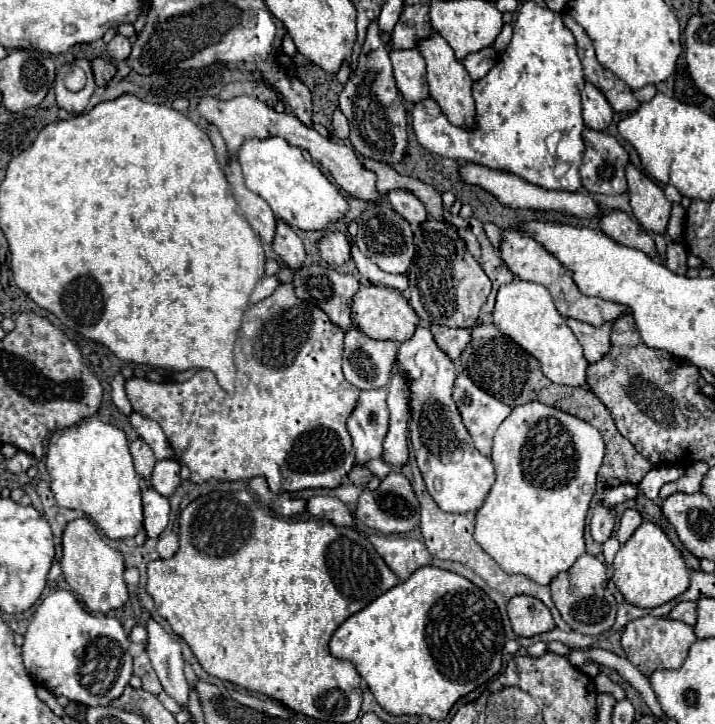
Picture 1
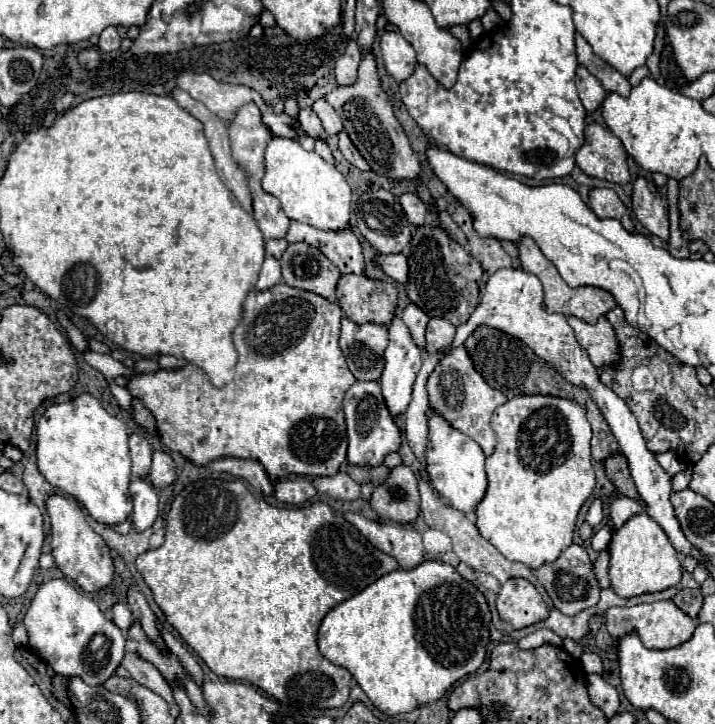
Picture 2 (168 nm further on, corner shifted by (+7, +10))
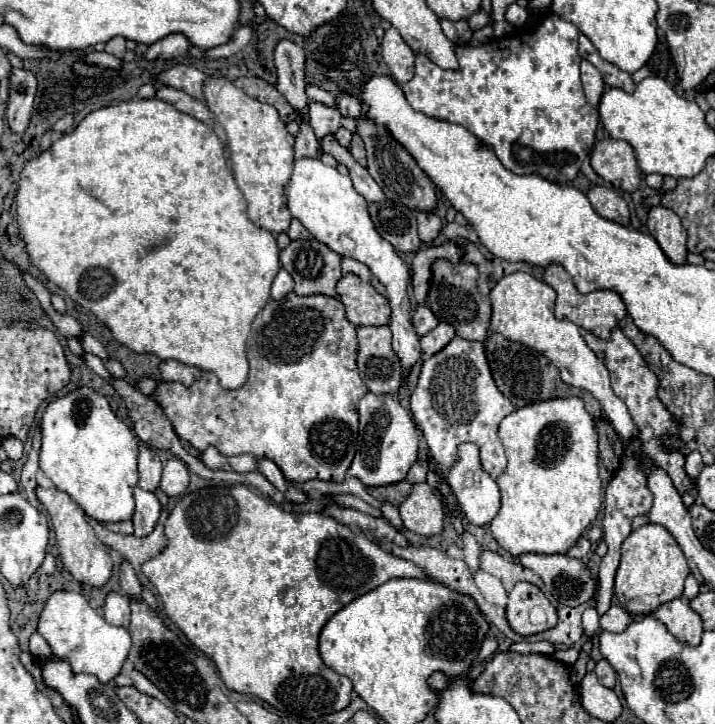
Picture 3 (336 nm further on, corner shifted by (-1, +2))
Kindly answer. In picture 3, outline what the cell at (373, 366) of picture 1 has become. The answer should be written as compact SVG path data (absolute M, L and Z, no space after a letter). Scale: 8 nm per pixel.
M388 326L358 328L360 378L374 394L396 394L404 380L400 358L392 350L392 332Z

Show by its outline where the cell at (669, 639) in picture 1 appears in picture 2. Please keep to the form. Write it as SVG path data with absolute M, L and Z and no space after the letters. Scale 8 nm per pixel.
M672 600L652 602L652 604L638 604L632 608L610 608L606 612L606 628L612 638L624 638L628 634L638 634L642 644L650 650L668 650L684 644L696 630L694 620L684 614Z

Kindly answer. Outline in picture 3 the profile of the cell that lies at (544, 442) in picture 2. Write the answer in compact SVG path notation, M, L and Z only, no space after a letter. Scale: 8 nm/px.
M570 396L544 400L508 414L500 422L498 438L506 448L508 466L504 474L496 478L502 494L502 506L490 524L492 536L510 556L524 552L564 554L590 526L603 502L603 486L598 467L598 434L594 430L594 418L586 412L582 398Z

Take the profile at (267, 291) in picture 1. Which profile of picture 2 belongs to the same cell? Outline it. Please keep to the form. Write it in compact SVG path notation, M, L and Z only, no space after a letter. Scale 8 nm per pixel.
M266 256L264 266L260 270L260 278L256 282L256 288L258 290L270 290L280 280L282 280L282 276L280 276L280 262L276 258L272 258L272 256Z

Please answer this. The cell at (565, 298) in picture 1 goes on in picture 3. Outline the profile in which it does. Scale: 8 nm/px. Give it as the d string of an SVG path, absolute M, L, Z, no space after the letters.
M548 266L544 272L544 282L550 284L558 298L556 298L556 318L560 320L570 320L576 326L592 332L594 336L608 340L610 332L620 324L620 320L626 316L626 306L620 298L618 292L614 290L596 290L590 294L580 294L572 282L572 276L562 268L562 266Z

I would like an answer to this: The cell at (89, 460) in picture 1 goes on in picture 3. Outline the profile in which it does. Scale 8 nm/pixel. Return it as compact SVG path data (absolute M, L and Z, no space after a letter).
M88 386L72 390L68 396L54 398L46 408L40 424L42 448L40 468L54 482L58 490L70 494L70 498L98 522L120 522L130 520L134 514L132 490L138 484L138 444L132 430L112 412L106 396L94 392Z

